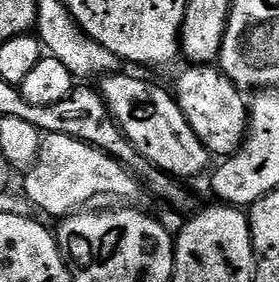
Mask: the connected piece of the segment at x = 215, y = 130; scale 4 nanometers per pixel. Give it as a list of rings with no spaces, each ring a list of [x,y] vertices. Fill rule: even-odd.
[[[187,67],[173,88],[173,96],[185,119],[189,119],[189,127],[197,131],[197,139],[213,155],[220,153],[220,158],[226,159],[243,144],[249,124],[249,105],[244,94],[218,68]]]

